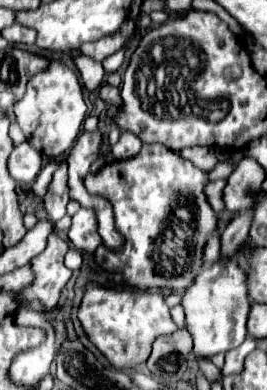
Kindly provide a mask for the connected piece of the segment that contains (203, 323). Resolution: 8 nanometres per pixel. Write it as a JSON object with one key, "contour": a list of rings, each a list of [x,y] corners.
{"contour":[[[237,256],[229,260],[217,260],[211,268],[203,270],[193,284],[185,290],[181,306],[185,310],[185,326],[193,336],[193,352],[197,358],[211,358],[237,348],[247,336],[249,296],[247,296],[247,274],[239,266]]]}

